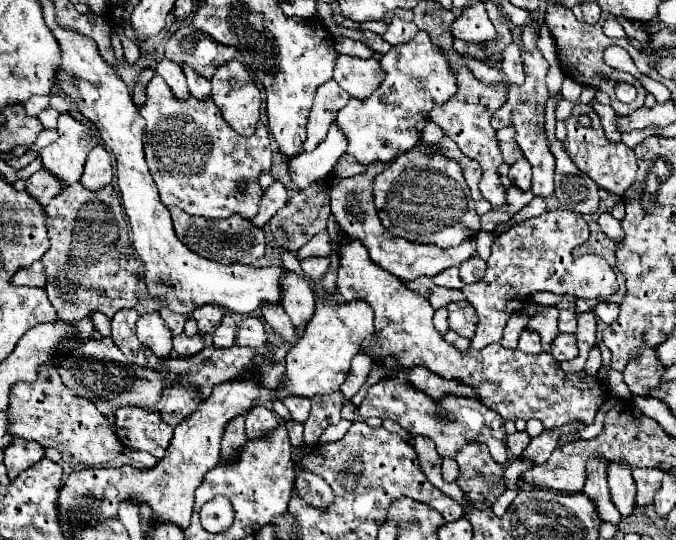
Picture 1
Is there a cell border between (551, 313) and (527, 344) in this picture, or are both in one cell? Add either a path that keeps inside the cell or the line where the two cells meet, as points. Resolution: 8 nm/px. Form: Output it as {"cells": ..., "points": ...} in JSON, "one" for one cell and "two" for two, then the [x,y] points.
{"cells":"two","points":[[527,329],[536,331],[539,334],[539,337],[541,338],[543,352]]}

